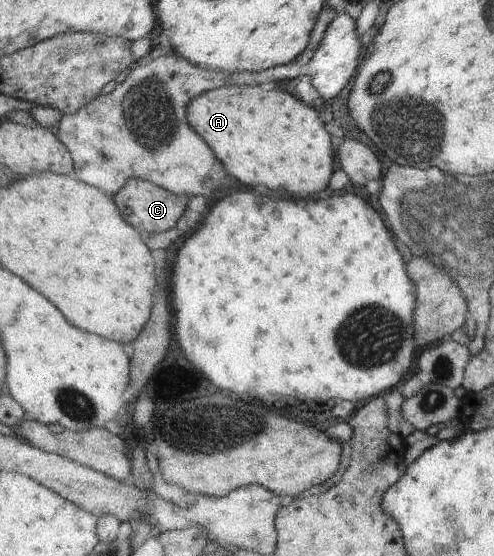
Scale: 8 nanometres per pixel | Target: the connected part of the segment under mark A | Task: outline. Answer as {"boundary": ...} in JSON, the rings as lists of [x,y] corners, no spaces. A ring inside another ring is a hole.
{"boundary":[[[226,86],[199,95],[187,112],[189,123],[228,167],[227,173],[248,187],[262,185],[288,197],[308,197],[322,191],[332,175],[330,135],[324,131],[316,111],[288,93],[260,86]]]}

